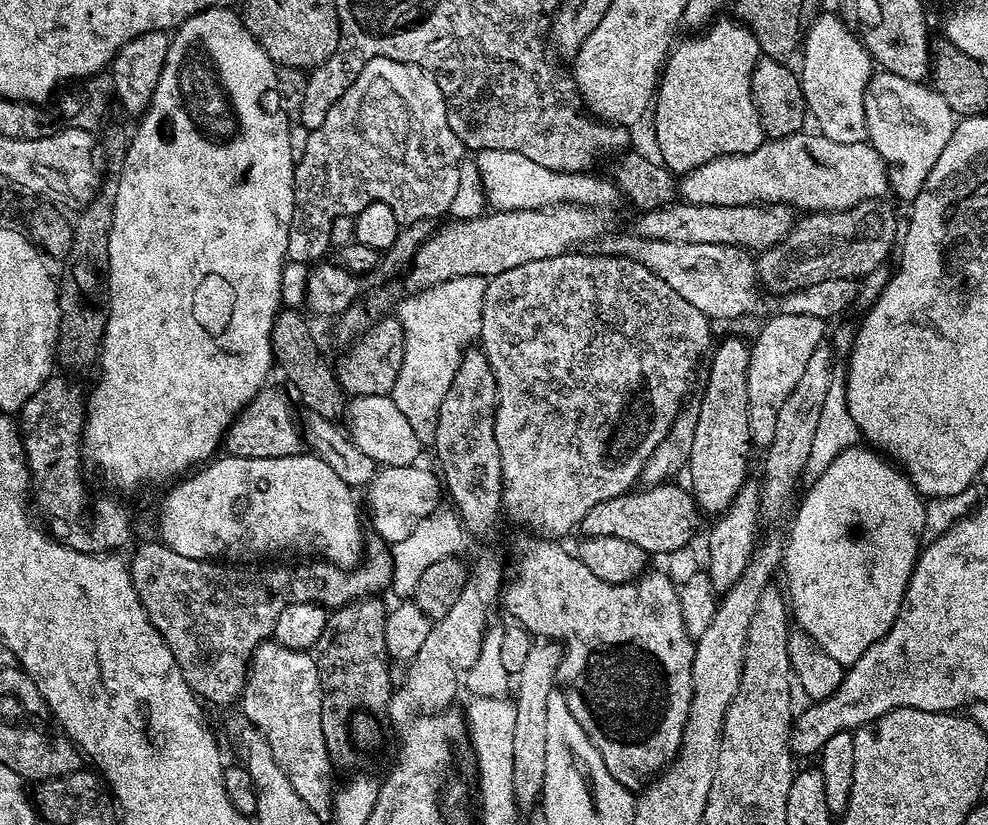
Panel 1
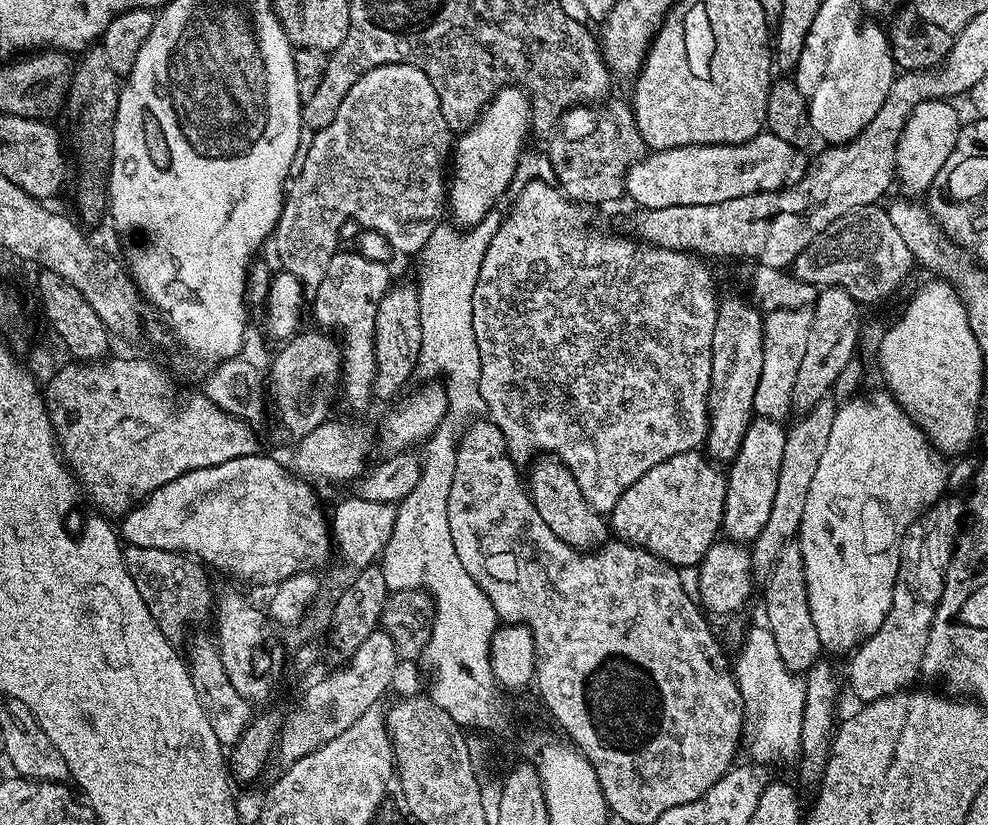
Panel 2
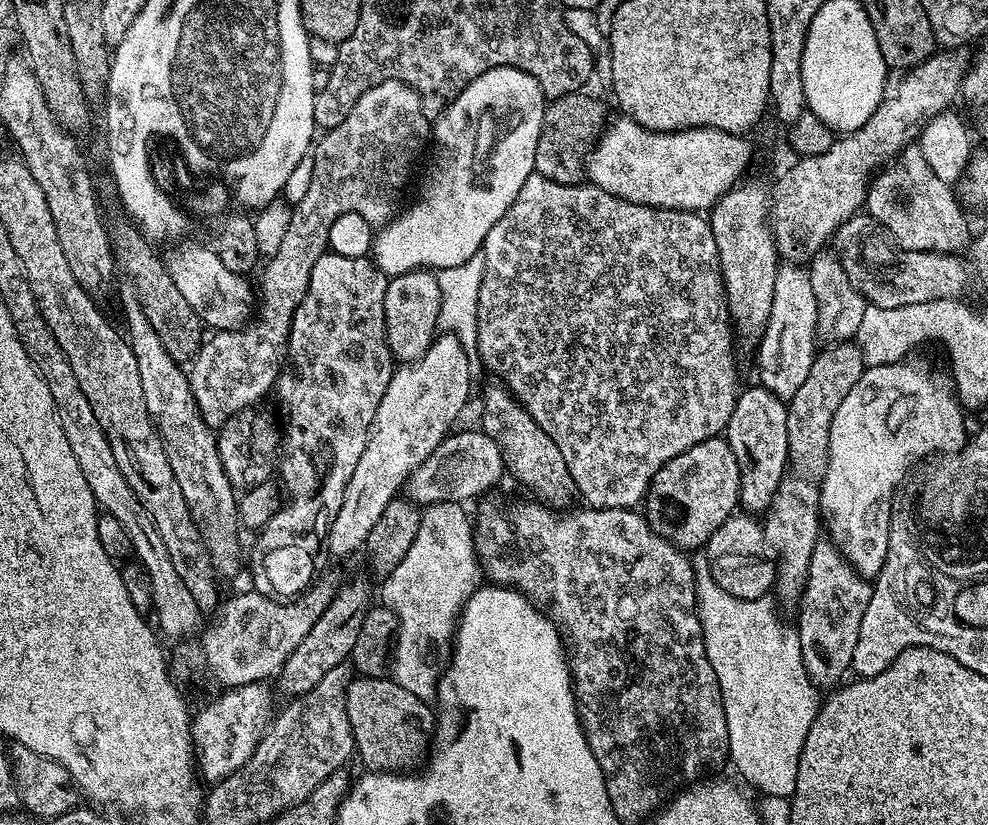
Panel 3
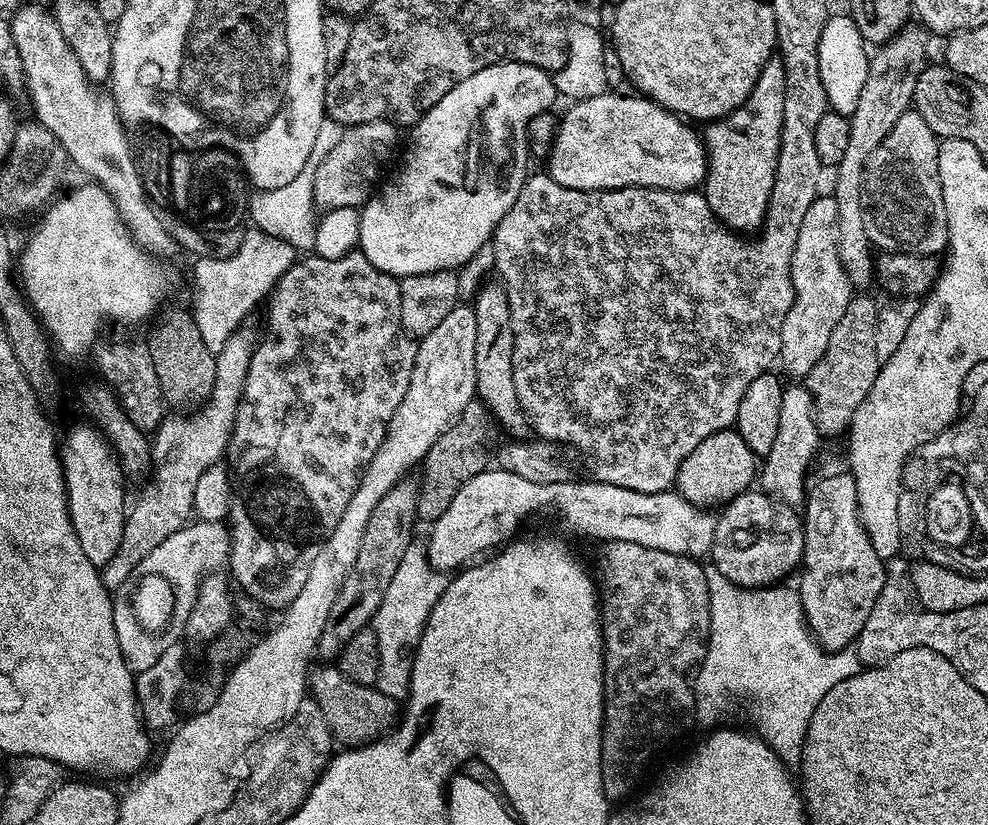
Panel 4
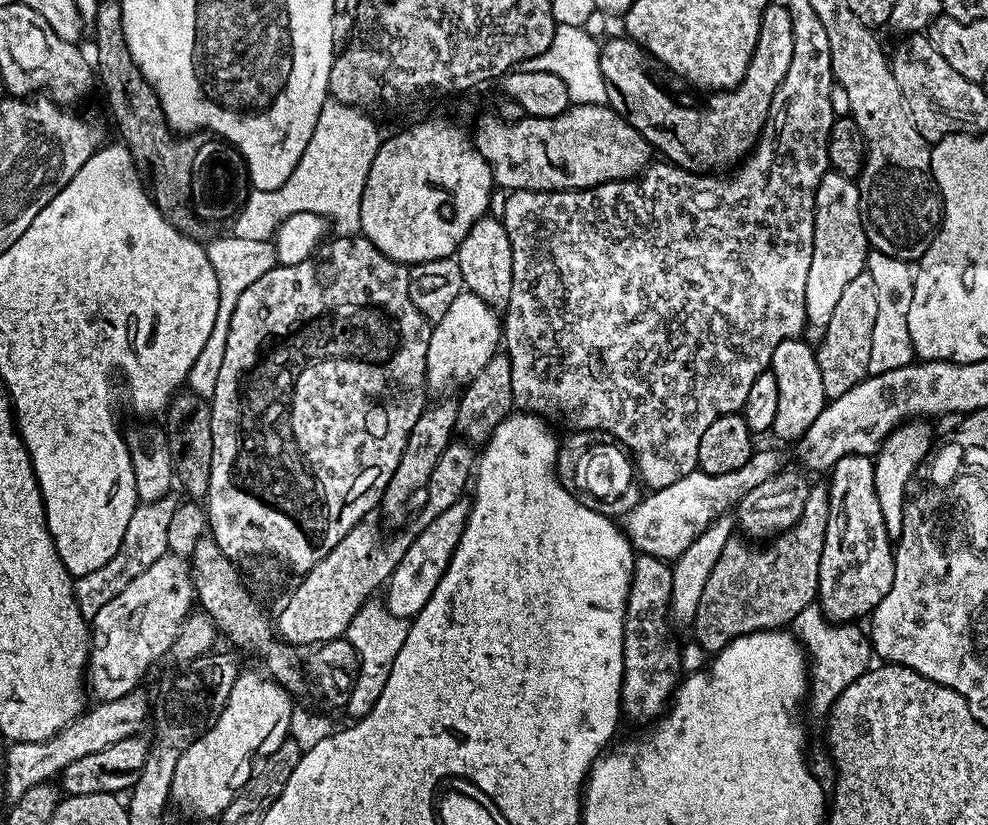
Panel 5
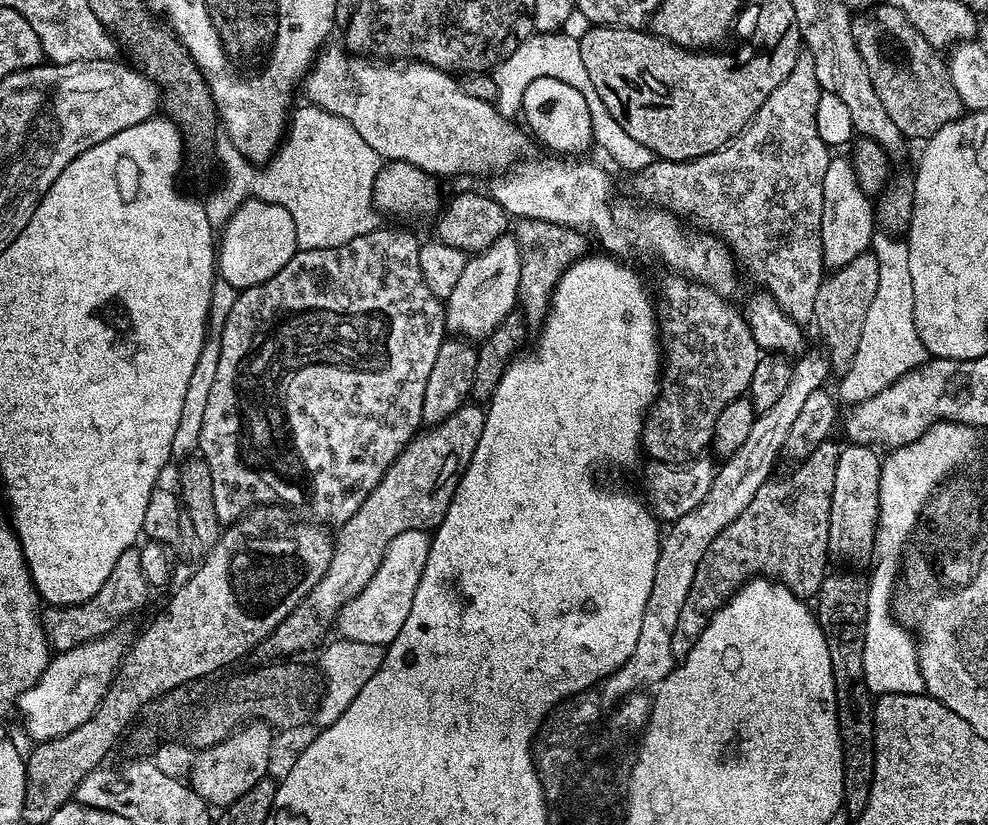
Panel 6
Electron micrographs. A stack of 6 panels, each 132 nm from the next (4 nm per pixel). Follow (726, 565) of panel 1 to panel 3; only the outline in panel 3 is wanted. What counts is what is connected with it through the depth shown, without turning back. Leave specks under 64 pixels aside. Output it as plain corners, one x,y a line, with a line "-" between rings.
763,386
755,387
745,387
737,395
734,414
730,414
726,429
726,439
730,450
734,450
734,458
738,458
739,507
748,514
763,514
768,511
770,502
774,502
774,494
778,494
778,486
790,468
786,438
788,405

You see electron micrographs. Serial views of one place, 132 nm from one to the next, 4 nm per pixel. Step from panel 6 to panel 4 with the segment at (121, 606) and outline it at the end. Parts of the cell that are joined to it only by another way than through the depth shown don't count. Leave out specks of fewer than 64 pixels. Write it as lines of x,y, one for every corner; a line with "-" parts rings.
241,326
231,336
220,352
215,353
216,373
214,374
214,386
208,396
207,401
199,405
197,416
188,416
192,414
176,414
176,417
166,418
161,422
160,427
156,429
150,440
152,449
152,466
150,477
152,476
152,485
141,494
136,500
136,505
129,507
126,512
124,529
122,530
122,542
118,542
118,550
110,562
106,562
100,568
100,577
104,587
109,590
115,590
122,586
126,578
130,577
130,572
138,566
142,558
154,547
161,545
170,534
174,534
179,528
183,528
193,519
194,513
192,503
194,502
194,486
210,466
221,463
222,457
228,451
228,439
232,436
232,427
236,421
236,411
240,405
240,399
244,393
244,383
246,374
250,370
252,355
258,343
258,335
249,326

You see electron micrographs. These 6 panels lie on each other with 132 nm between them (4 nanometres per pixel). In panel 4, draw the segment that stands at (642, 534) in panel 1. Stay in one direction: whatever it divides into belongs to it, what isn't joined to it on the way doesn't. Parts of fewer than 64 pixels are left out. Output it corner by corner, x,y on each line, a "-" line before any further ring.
735,427
724,428
721,432
710,434
710,438
702,438
702,442
698,442
698,446
694,446
694,450
690,454
686,454
686,462
682,462
682,466
678,470
674,488
682,498
686,498
686,502
691,504
723,506
728,501
736,499
738,494
749,491
757,476
758,457
756,453
750,450
750,446
746,446
746,442
742,442
742,434
738,434

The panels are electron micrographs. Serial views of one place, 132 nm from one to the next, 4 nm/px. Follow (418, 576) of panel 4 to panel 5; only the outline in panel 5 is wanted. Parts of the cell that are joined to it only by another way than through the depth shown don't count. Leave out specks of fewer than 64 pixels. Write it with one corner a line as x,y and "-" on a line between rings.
373,598
363,604
354,614
348,627
346,638
360,659
360,667
356,670
356,681
346,701
346,708
352,718
359,718
371,710
374,702
378,702
378,694
382,694
382,686
386,686
386,678
390,678
390,670
394,666
394,658
398,658
398,650
402,650
402,642
406,642
409,621
390,614
387,603

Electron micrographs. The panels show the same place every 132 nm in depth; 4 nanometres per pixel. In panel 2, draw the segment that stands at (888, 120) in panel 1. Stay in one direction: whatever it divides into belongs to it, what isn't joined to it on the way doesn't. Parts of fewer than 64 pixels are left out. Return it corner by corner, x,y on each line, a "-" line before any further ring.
927,100
914,106
908,116
896,147
896,180
906,191
915,190
916,180
932,181
938,170
946,166
946,158
950,158
950,150
954,150
962,127
962,119
954,105
946,100

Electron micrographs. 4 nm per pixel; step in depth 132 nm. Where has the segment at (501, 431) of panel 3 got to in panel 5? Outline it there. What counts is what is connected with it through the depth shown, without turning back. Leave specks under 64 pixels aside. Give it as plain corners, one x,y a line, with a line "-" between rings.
481,215
470,226
470,230
461,235
460,245
454,250
454,258
458,262
458,270
462,270
462,282
467,291
482,298
482,302
486,302
491,308
507,309
510,302
510,290
514,286
514,258
512,257
510,238
504,229
503,219
496,217
495,220
492,216

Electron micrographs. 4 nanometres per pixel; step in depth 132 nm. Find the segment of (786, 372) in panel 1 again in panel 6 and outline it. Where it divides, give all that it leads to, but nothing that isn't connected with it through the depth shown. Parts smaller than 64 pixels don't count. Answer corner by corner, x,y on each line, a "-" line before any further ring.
833,155
826,166
826,178
822,178
822,254
824,263
835,270
854,262
858,254
869,251
874,231
874,204
858,186
854,166
847,155

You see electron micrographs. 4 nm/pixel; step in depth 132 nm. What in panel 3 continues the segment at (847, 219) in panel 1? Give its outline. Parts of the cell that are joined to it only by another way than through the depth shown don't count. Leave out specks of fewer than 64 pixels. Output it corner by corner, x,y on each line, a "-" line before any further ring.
857,214
850,217
849,220
847,220
844,225
836,231
834,237
834,251
842,262
842,270
846,270
846,278
850,278
850,282
854,282
854,286
861,294
863,294
865,300
874,306
886,306
887,308
893,308
894,306
914,306
914,302
933,302
934,299
954,299
965,295
963,292
964,287
968,284
968,268
962,261
960,261
961,257
959,255
950,252
919,252
918,250
902,248
896,243
896,239
894,239
893,236
888,235
888,233
884,231
884,228
873,218
873,216

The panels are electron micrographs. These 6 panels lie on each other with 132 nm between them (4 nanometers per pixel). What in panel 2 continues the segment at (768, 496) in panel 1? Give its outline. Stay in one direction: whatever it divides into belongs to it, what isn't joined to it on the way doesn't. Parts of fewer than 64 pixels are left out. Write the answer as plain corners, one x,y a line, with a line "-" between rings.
826,288
817,295
811,309
810,335
806,341
806,355
798,366
798,375
794,381
792,407
797,413
808,412
820,400
833,391
838,374
857,355
858,343
862,335
861,305
846,290

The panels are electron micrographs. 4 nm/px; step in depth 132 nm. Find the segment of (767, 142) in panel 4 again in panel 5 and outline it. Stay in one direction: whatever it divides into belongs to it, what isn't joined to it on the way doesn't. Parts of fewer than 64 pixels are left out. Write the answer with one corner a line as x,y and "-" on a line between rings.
769,2
762,14
758,42
742,82
727,92
705,95
697,104
679,100
668,89
660,63
630,39
605,39
600,45
600,69
606,82
608,107
630,122
653,150
659,155
661,152
664,155
661,157
669,164
677,164
691,172
712,174
739,165
756,145
768,117
770,102
778,86
782,86
786,70
790,70
792,55
794,26
790,23
788,9
783,3

